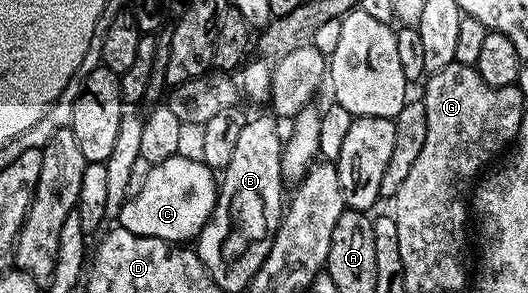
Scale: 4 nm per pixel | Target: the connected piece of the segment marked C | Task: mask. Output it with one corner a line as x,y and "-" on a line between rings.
179,155
168,157
166,161
152,164
151,173
148,174
148,179
140,194
136,194
135,197
122,203
117,223
124,230
132,230
132,234
169,240
172,244
197,241
216,206
219,187
220,184
216,179
215,169
202,163
201,160
192,161
190,158

